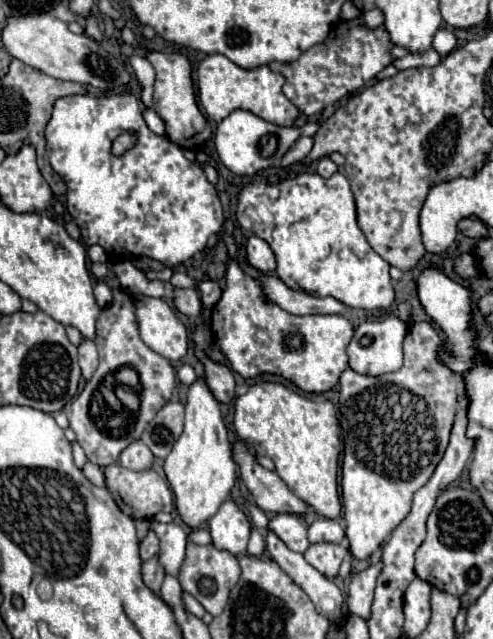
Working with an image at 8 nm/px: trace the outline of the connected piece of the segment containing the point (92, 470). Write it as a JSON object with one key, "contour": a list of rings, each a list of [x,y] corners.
{"contour":[[[86,462],[84,468],[82,468],[82,472],[84,472],[84,476],[86,476],[92,484],[96,484],[96,486],[104,486],[104,474],[102,474],[102,470],[100,470],[96,464]]]}

